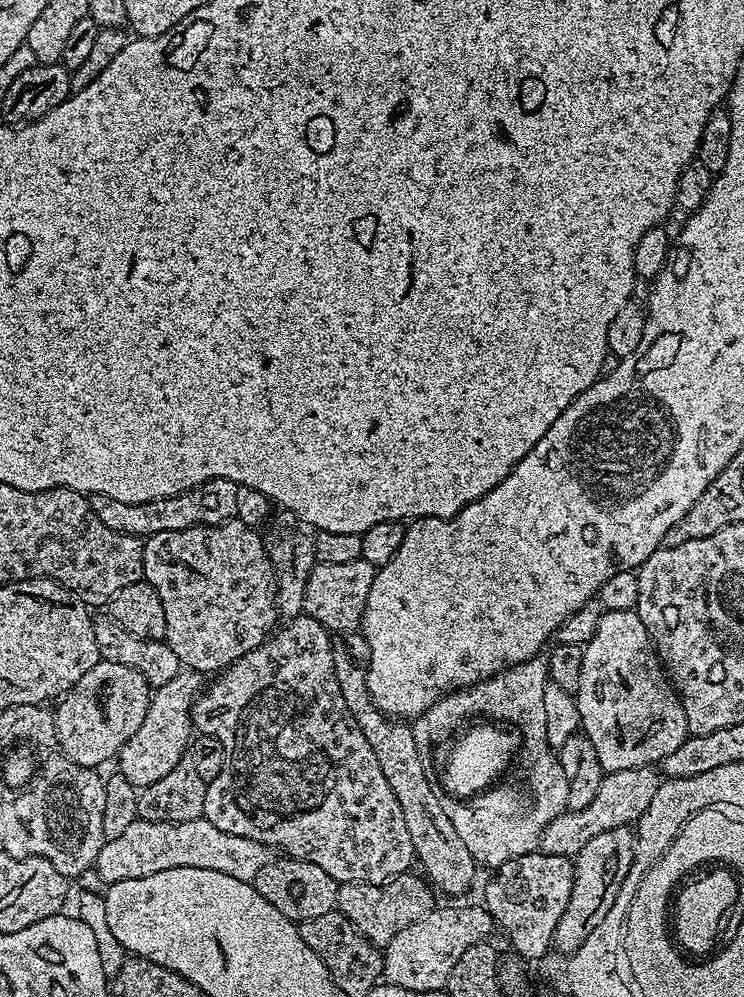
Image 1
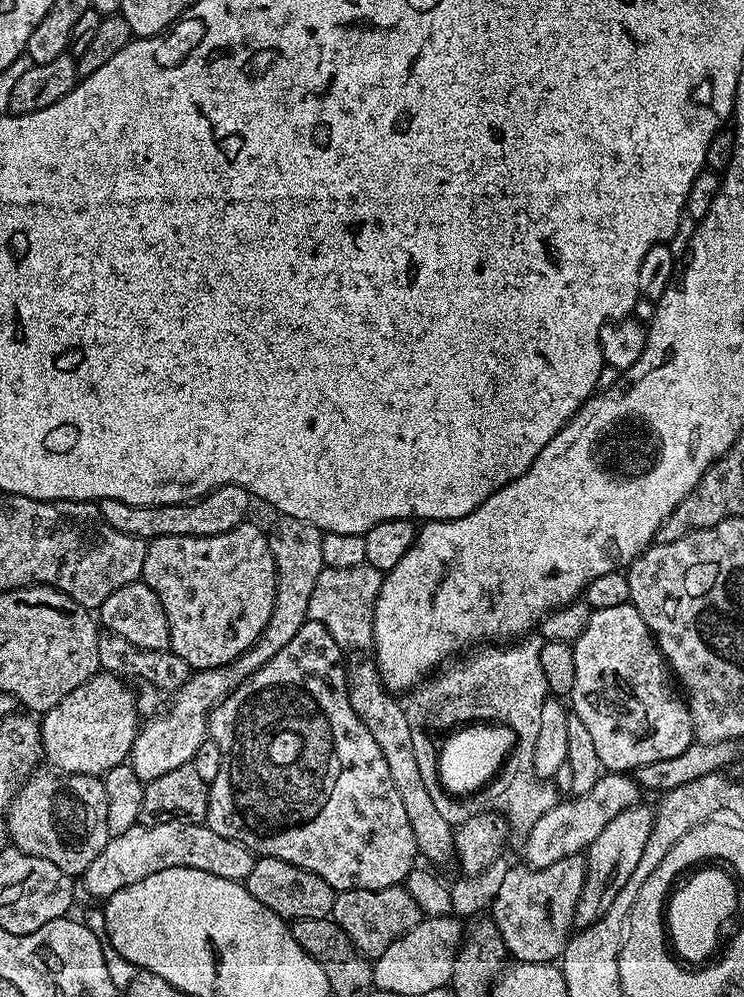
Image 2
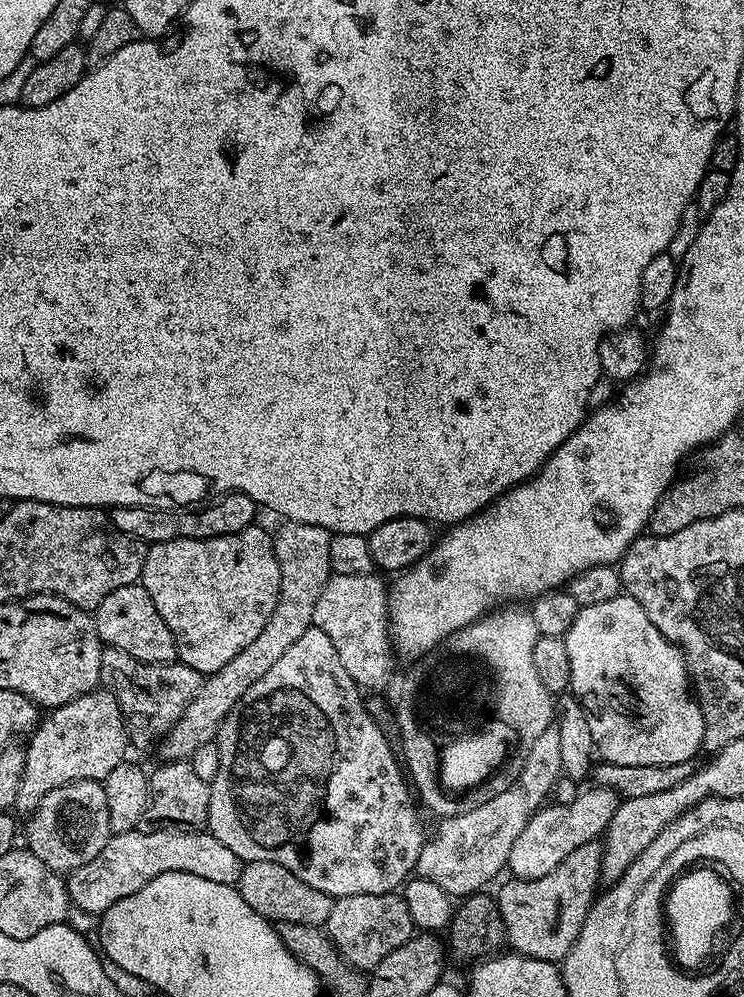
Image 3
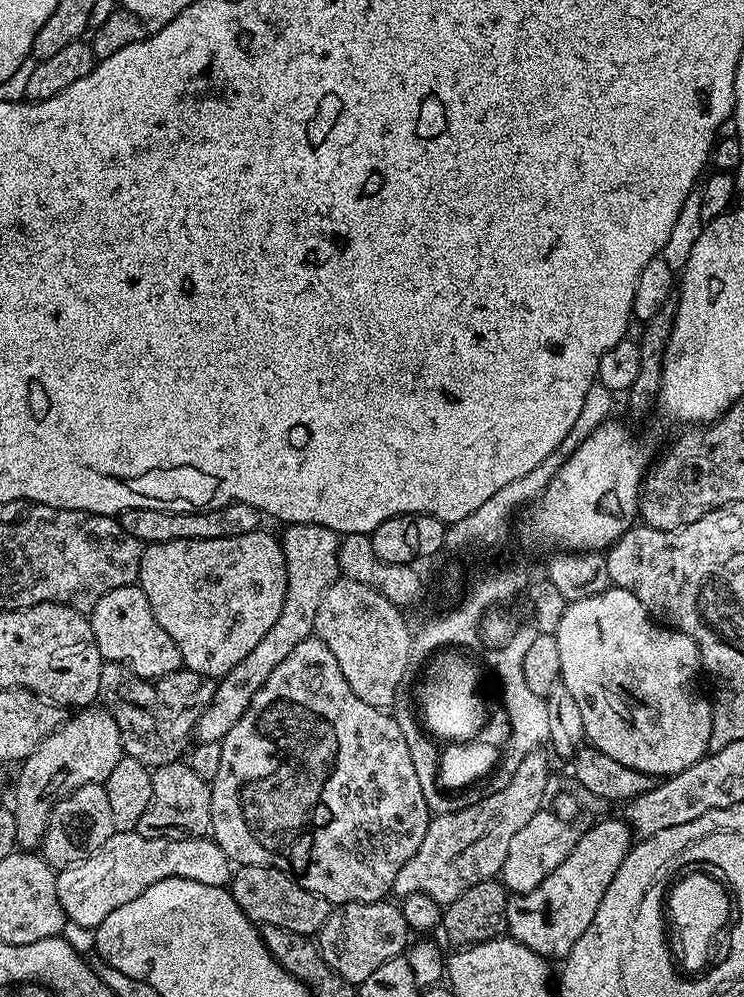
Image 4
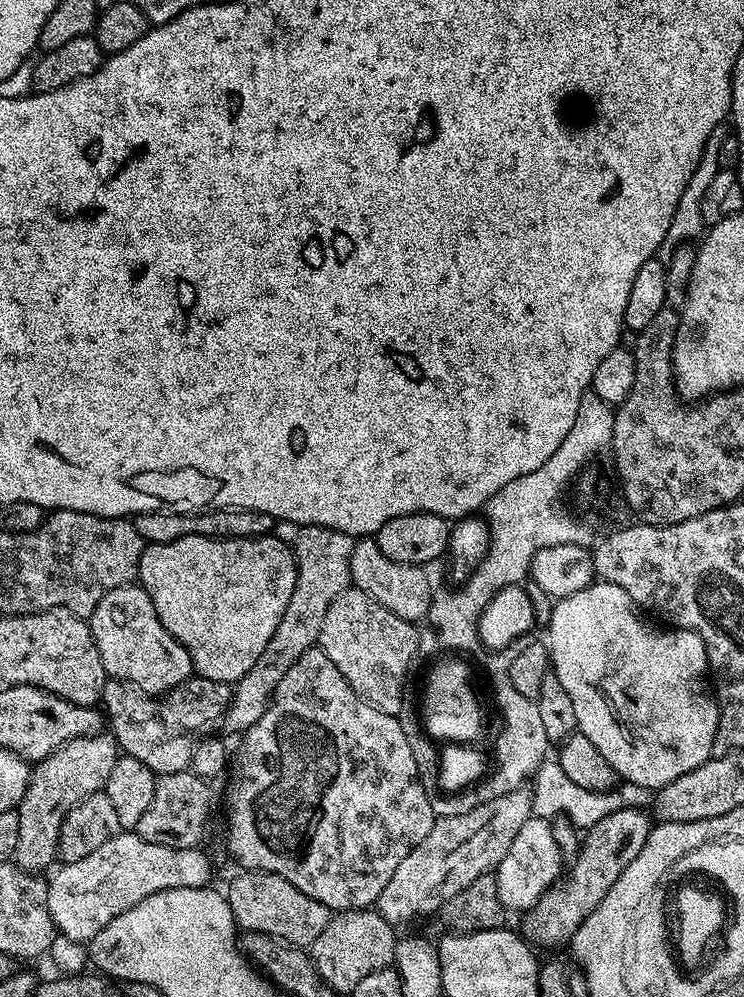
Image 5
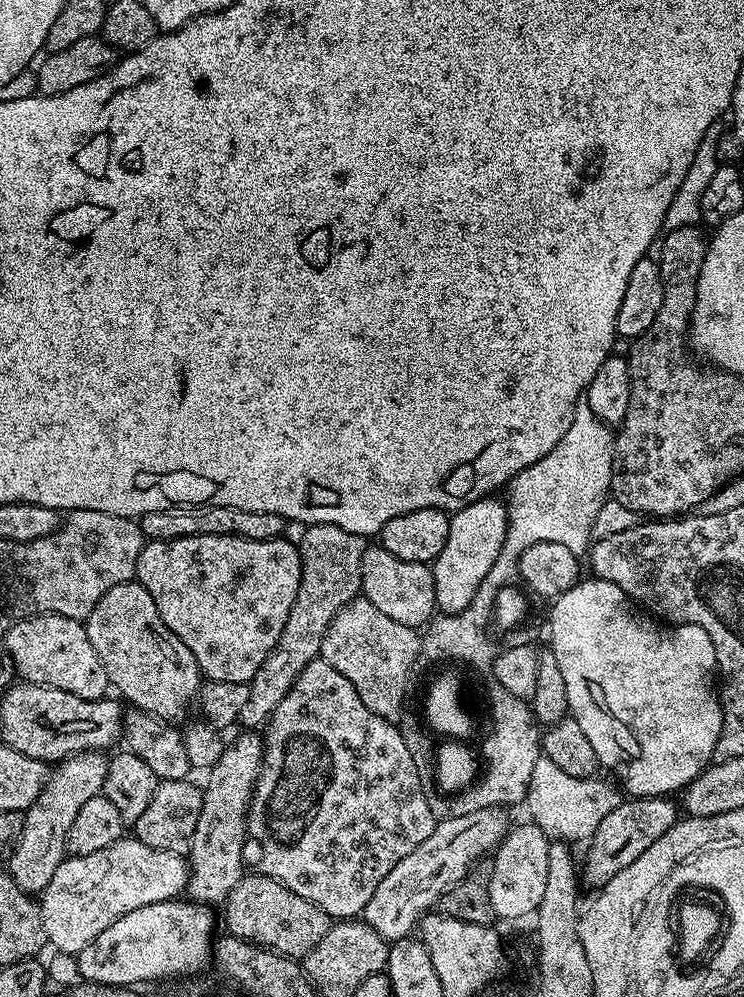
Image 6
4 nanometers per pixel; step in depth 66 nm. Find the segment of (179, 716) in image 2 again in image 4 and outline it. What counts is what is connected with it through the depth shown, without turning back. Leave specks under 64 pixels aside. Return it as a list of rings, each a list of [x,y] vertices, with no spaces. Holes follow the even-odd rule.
[[[289,524],[283,529],[284,536],[279,537],[280,548],[286,558],[286,598],[282,602],[282,614],[278,614],[278,622],[270,626],[266,638],[222,677],[216,685],[216,693],[212,704],[198,718],[194,736],[201,744],[214,744],[224,739],[224,735],[246,714],[254,694],[262,690],[266,678],[274,674],[274,669],[282,662],[282,658],[290,655],[290,650],[298,646],[298,642],[309,639],[314,632],[314,614],[318,614],[318,602],[322,602],[322,594],[340,576],[338,566],[338,546],[341,537],[334,530],[317,524]]]

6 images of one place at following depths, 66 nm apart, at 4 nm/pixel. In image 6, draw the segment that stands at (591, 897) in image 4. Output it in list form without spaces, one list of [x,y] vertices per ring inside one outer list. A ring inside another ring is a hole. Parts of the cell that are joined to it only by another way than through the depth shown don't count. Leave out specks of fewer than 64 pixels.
[[[638,796],[635,798],[625,799],[602,822],[598,822],[598,830],[593,834],[592,839],[587,841],[588,857],[582,860],[582,880],[585,885],[593,884],[596,890],[604,887],[618,870],[630,866],[646,846],[650,846],[670,830],[678,819],[678,804],[675,799],[668,796]]]

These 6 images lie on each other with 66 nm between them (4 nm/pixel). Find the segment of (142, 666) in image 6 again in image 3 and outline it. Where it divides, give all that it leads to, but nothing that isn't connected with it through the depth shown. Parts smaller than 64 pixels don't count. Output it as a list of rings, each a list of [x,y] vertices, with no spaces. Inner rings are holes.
[[[139,582],[130,586],[118,586],[114,594],[106,594],[106,598],[102,598],[100,605],[94,609],[94,619],[96,632],[107,647],[126,650],[126,654],[138,658],[143,664],[170,664],[177,659],[174,634],[170,634],[170,626],[162,622],[162,614],[158,614],[150,594],[146,594],[146,590]]]

